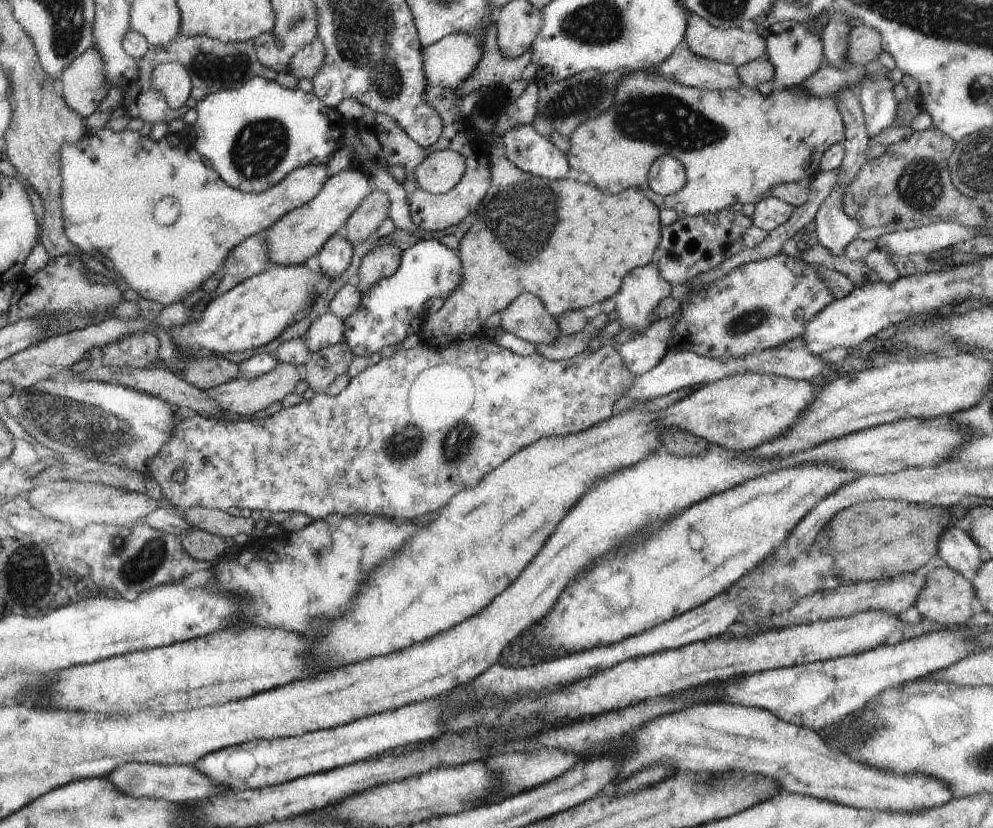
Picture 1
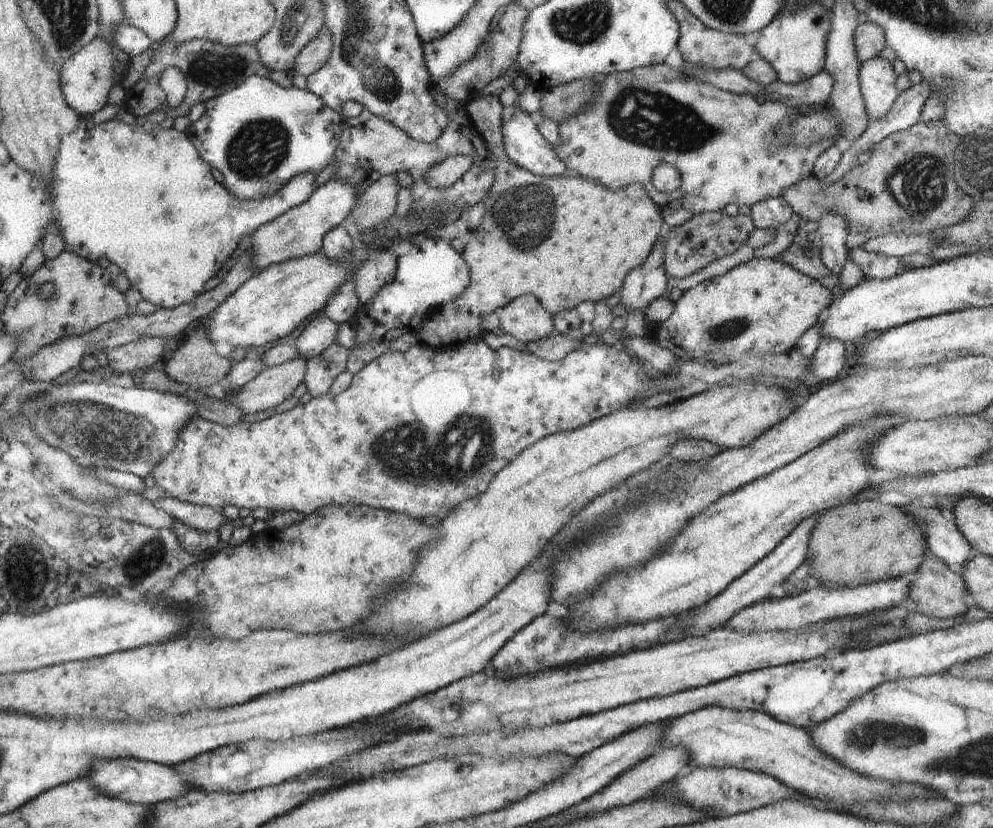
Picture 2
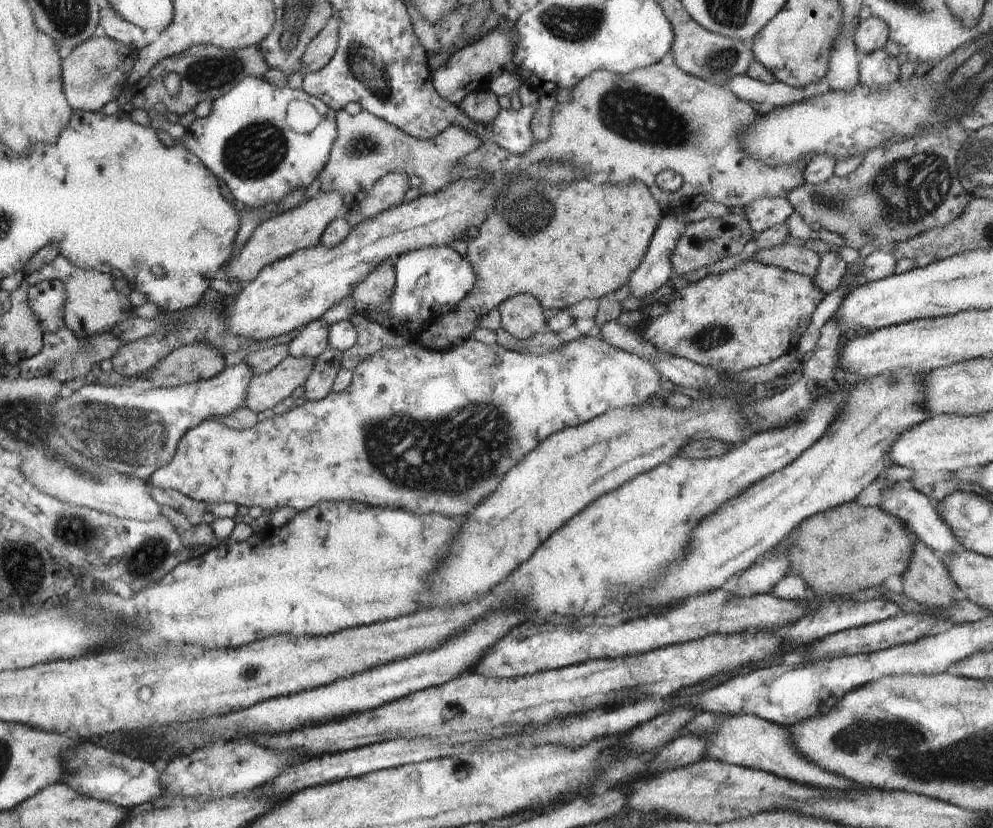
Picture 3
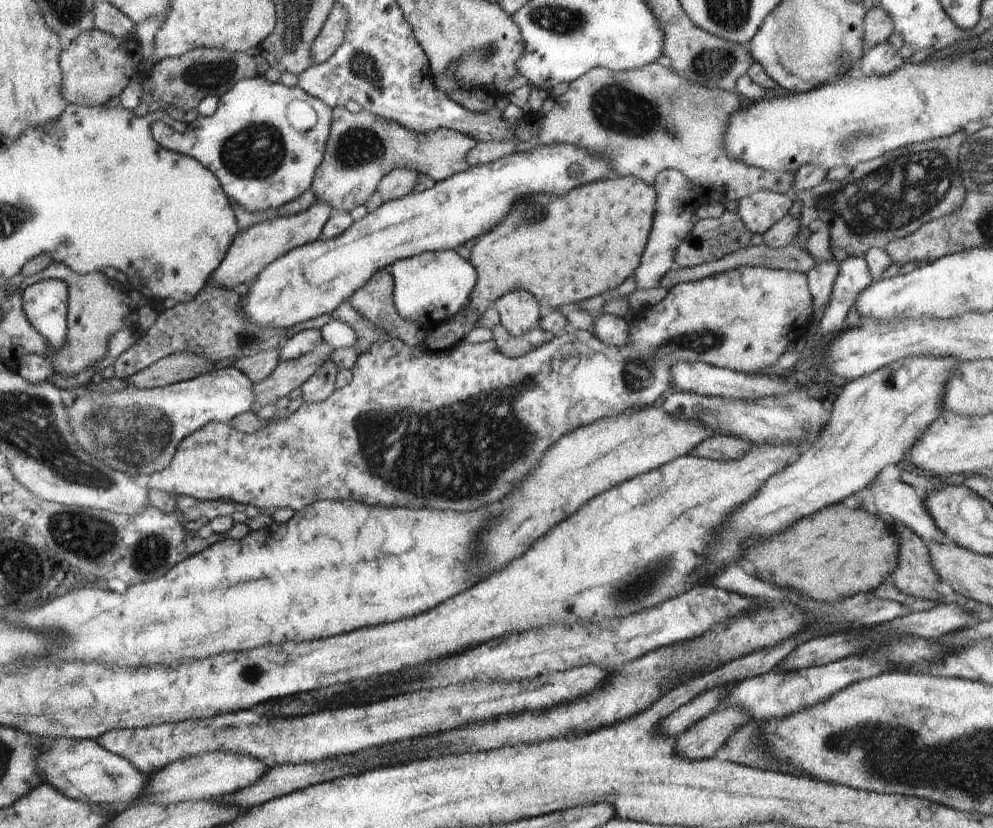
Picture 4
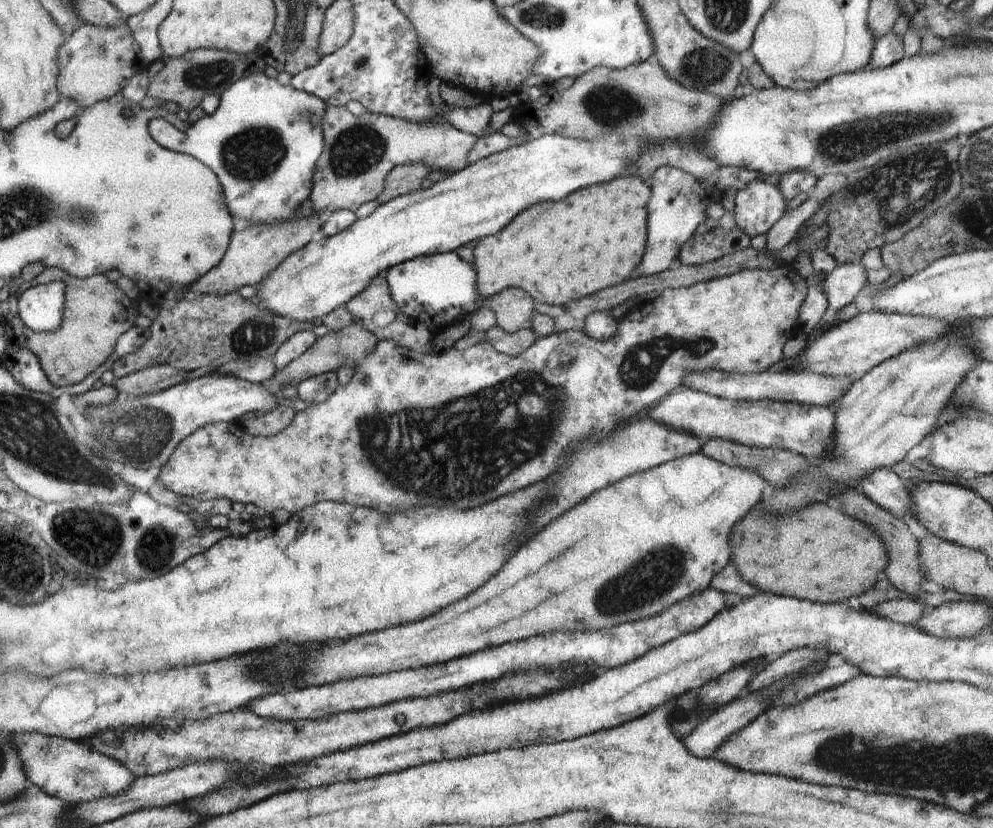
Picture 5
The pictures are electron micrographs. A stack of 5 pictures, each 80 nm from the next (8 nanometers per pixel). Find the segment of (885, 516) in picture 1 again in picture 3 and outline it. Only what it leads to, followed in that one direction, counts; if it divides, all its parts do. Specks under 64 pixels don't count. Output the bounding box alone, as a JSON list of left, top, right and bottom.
[780,504,916,596]

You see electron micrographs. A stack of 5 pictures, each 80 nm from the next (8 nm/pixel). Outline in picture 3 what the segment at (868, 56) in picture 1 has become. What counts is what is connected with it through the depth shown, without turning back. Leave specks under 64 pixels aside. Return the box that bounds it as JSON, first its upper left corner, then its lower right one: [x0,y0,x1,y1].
[854,15,888,54]

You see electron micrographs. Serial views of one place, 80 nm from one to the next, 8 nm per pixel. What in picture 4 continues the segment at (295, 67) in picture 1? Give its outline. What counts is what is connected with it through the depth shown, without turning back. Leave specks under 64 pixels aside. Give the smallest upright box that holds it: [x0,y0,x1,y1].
[310,3,348,64]

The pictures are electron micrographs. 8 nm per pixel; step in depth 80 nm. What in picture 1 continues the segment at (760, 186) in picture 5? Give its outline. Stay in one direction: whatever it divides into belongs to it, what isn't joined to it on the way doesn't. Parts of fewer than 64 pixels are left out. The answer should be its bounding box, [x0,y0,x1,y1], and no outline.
[751,197,794,232]

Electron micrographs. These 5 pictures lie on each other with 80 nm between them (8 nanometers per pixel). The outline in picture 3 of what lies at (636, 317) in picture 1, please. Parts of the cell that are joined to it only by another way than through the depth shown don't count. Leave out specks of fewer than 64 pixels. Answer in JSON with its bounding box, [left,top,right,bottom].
[628,212,687,299]

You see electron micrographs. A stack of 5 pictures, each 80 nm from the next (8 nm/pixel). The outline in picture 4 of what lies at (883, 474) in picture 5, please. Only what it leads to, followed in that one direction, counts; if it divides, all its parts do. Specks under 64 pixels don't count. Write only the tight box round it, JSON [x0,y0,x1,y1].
[867,478,952,542]

